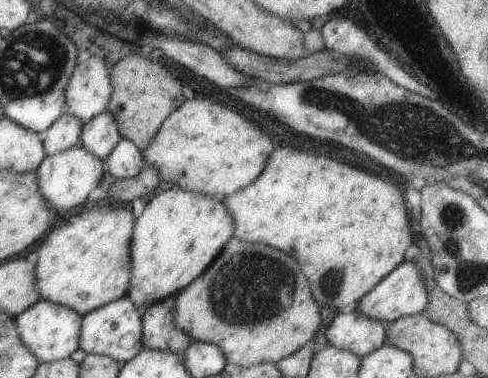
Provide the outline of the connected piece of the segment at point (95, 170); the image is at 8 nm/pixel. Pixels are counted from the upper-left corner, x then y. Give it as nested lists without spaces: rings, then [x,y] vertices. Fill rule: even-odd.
[[[73,146],[64,152],[46,156],[35,174],[37,174],[37,184],[39,184],[41,196],[49,202],[49,206],[53,210],[61,213],[88,200],[89,193],[99,186],[105,171],[103,160],[99,160],[95,154],[87,152],[83,146]]]

